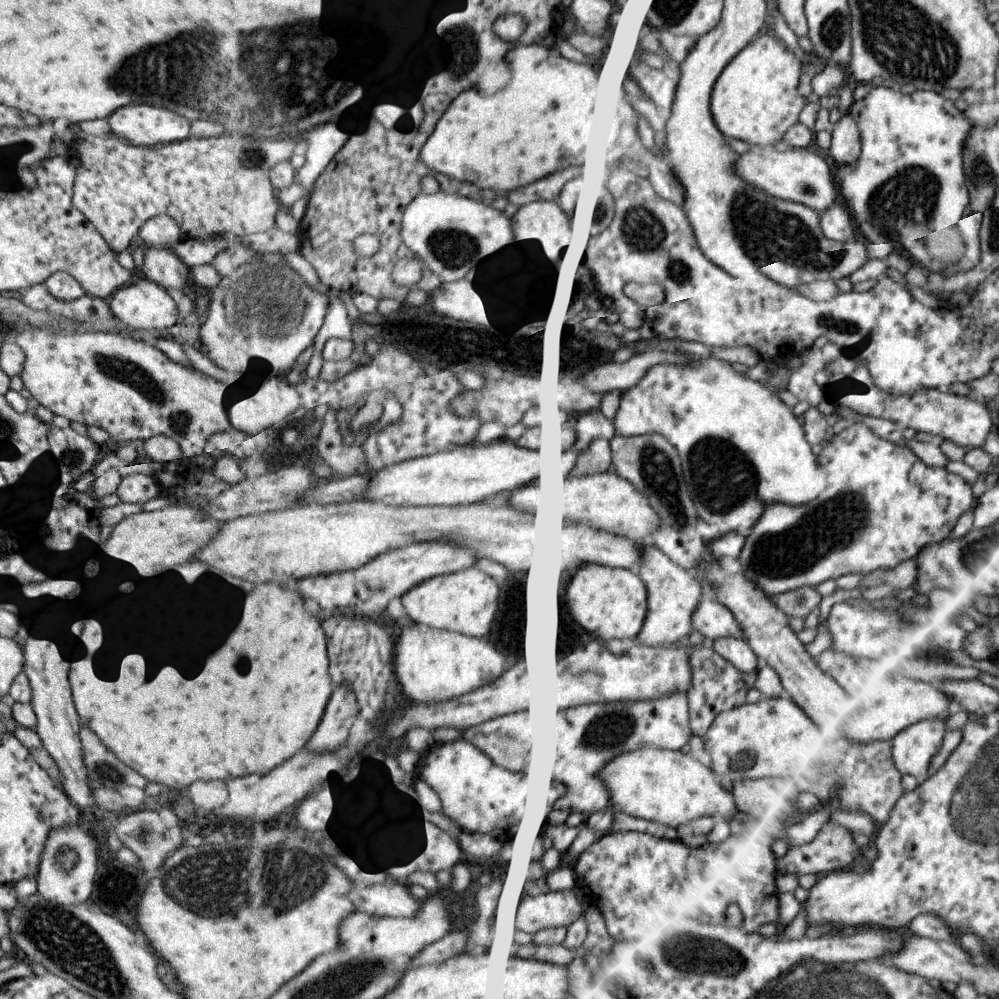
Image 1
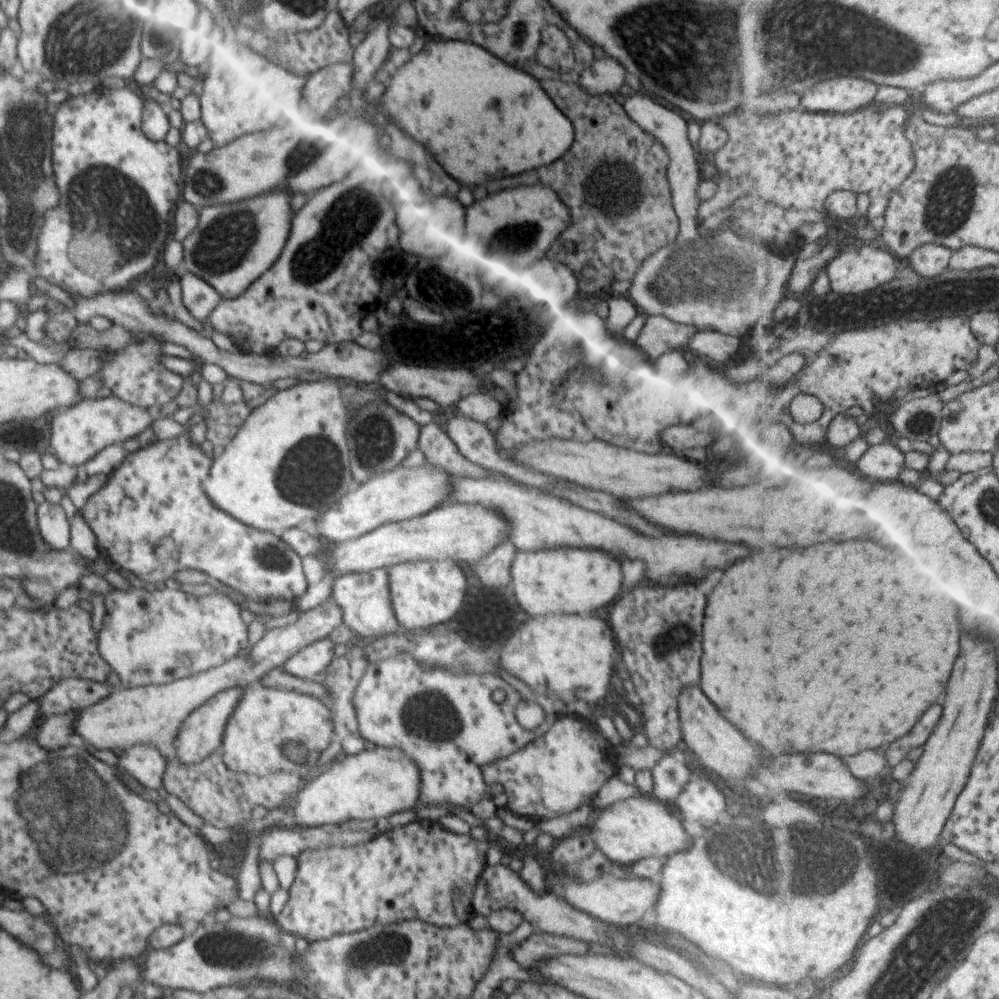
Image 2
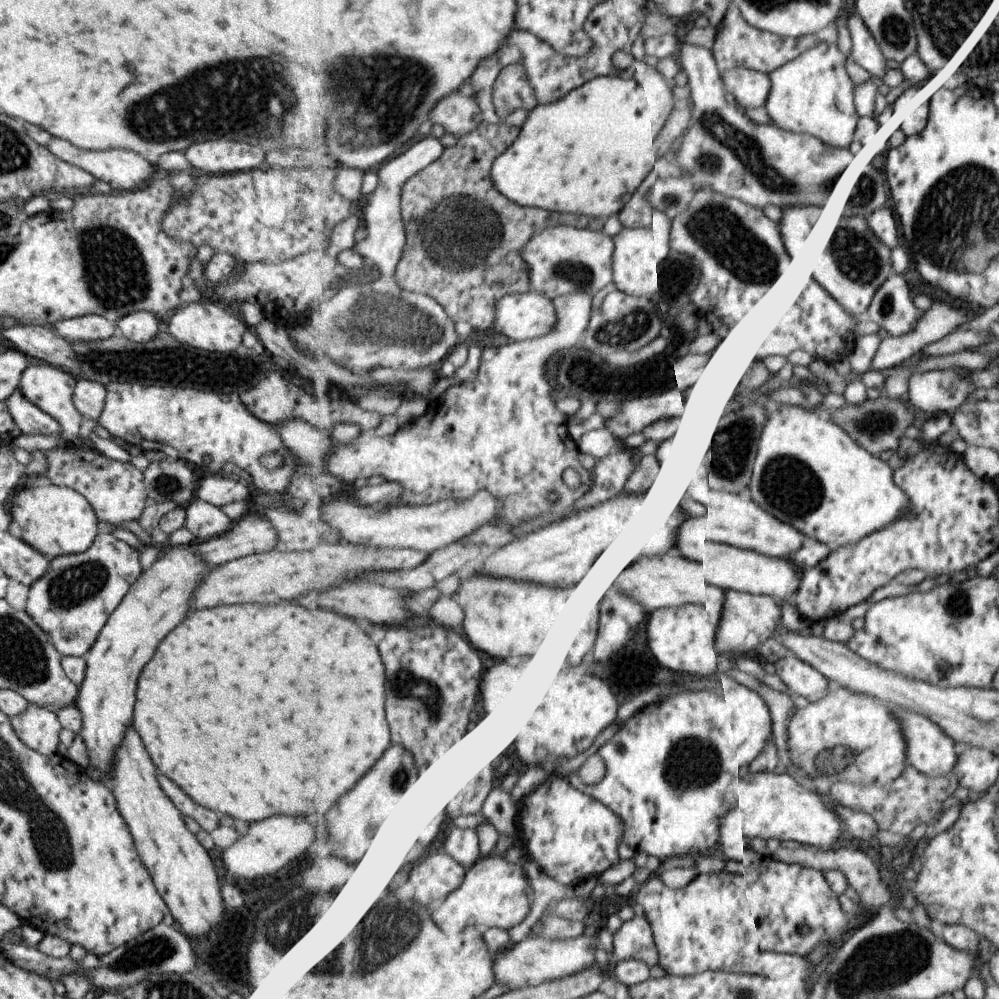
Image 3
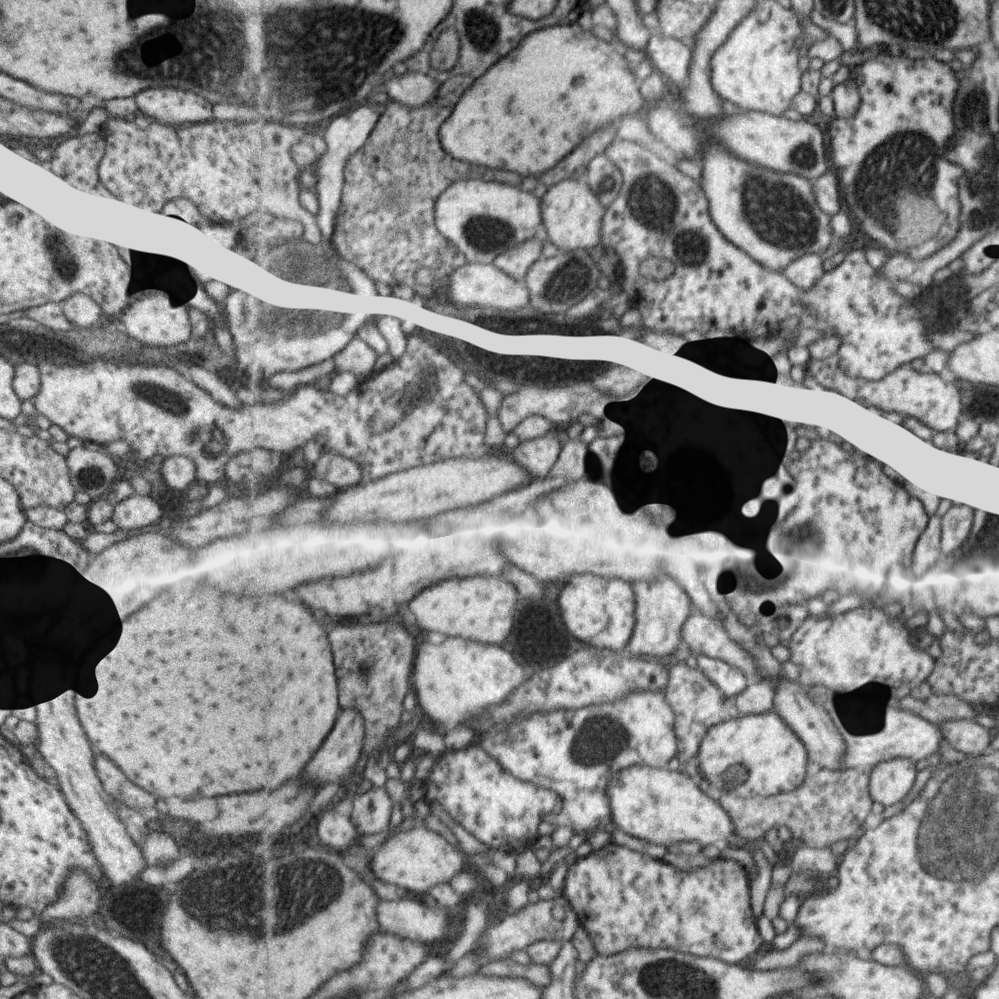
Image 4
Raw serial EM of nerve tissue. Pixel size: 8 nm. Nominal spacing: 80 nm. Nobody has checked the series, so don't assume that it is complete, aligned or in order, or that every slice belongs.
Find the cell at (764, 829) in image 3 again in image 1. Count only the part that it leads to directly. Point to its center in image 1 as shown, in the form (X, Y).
(666, 786)

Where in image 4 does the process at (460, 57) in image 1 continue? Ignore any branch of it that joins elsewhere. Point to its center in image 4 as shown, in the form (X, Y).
(481, 12)

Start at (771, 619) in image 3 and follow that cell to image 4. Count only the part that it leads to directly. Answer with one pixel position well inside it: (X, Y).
(662, 607)

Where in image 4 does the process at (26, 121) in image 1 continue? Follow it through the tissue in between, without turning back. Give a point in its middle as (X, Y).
(15, 90)

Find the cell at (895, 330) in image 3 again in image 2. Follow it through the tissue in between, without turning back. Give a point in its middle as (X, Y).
(198, 298)

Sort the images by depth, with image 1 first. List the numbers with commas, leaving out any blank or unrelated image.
1, 4, 2, 3

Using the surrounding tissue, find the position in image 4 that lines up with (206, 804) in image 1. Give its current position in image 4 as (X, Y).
(215, 817)

